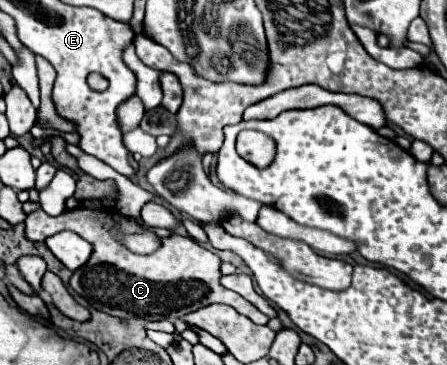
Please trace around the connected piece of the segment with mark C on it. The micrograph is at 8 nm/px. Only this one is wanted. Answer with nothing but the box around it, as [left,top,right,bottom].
[25,207,269,325]

